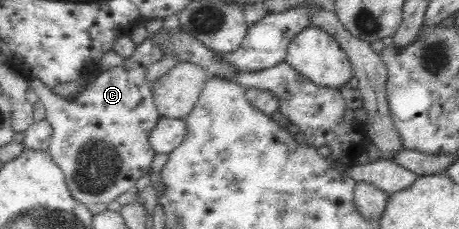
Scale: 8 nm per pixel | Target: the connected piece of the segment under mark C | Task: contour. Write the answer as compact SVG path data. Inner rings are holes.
M150 36L145 37L143 41L137 43L134 49L134 52L129 57L124 57L122 59L122 63L120 65L111 67L106 71L97 70L94 73L94 76L87 81L86 89L82 93L79 94L77 98L72 99L63 99L55 92L52 92L48 87L45 87L43 83L38 81L38 79L33 79L29 83L29 87L33 87L36 89L36 93L39 97L39 102L45 108L45 118L51 124L52 132L50 137L50 142L48 143L47 152L52 157L53 163L56 163L63 172L65 183L68 189L68 192L71 194L71 197L77 202L82 203L83 205L95 205L95 203L101 203L101 205L108 205L111 201L115 201L119 195L125 193L126 191L131 190L135 187L135 181L140 177L143 177L146 173L149 173L149 169L151 169L152 164L151 160L155 154L153 148L150 146L148 135L151 129L153 129L154 123L156 119L161 115L157 111L152 91L150 90L150 83L147 80L147 76L145 76L147 66L153 63L153 59L151 58L151 53L153 53L153 47L155 47L155 42L153 42L153 38Z

